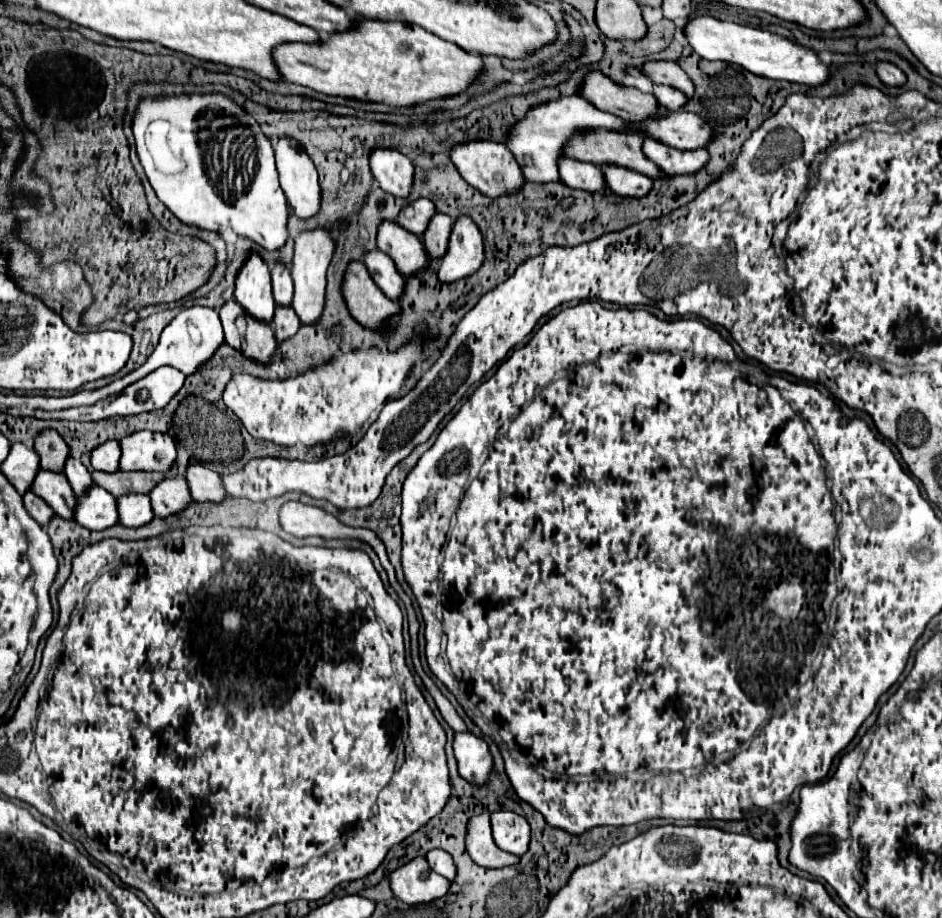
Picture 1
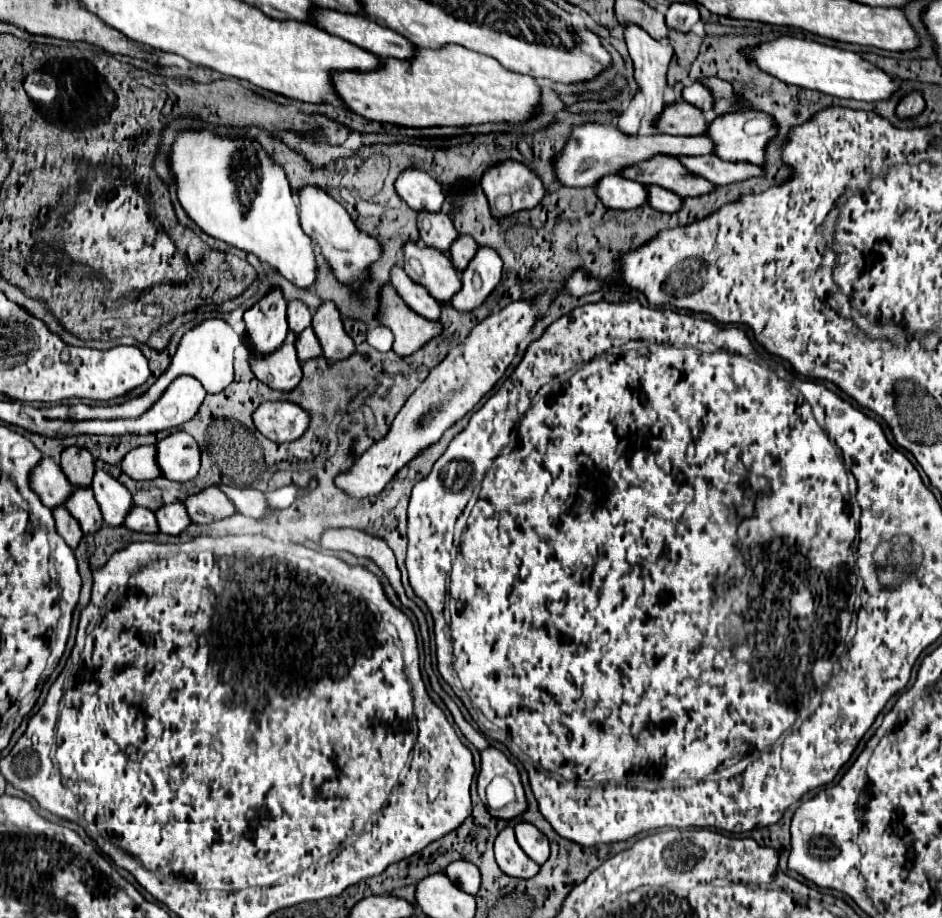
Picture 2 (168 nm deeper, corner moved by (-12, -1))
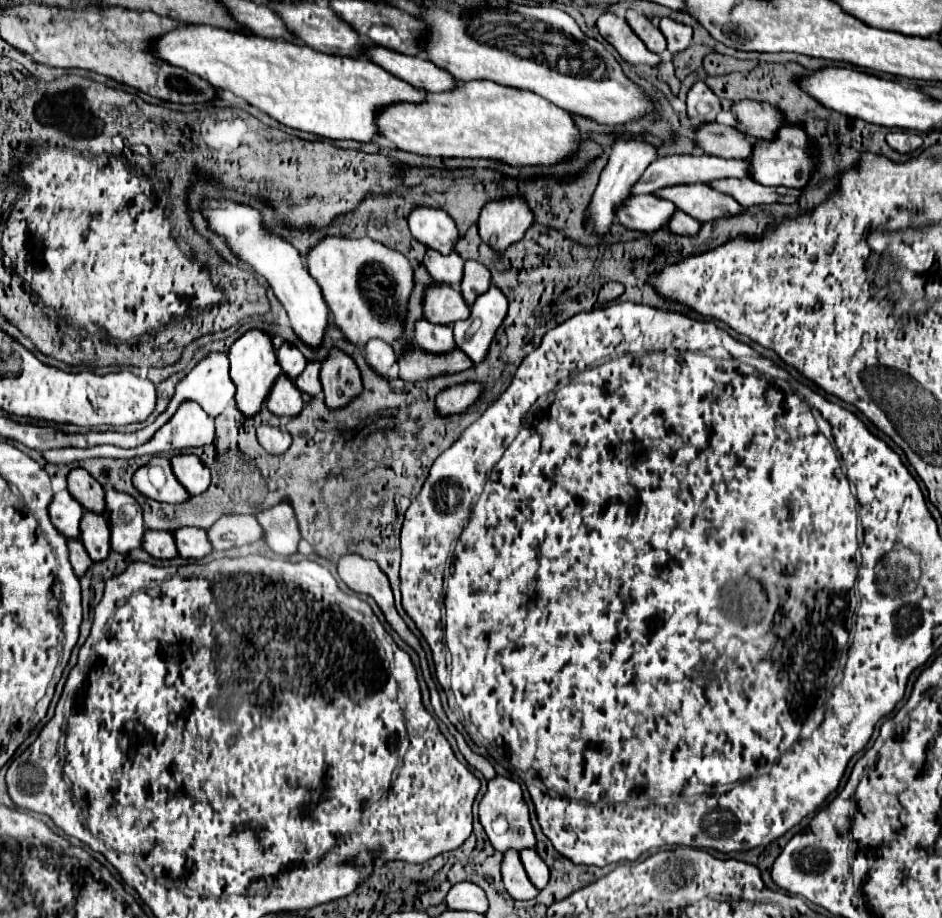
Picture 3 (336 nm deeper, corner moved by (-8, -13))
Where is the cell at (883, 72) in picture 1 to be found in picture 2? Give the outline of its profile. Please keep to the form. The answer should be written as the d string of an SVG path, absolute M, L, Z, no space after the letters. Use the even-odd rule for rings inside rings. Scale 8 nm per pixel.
M914 89L906 97L902 97L896 113L898 117L912 117L912 115L918 115L922 109L924 109L924 97L918 89Z

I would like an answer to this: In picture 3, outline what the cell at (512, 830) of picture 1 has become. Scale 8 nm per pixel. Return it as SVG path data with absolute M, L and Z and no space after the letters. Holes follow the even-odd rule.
M524 851L520 853L520 859L524 863L524 869L526 869L526 875L528 879L532 881L532 885L536 889L544 889L548 885L548 879L550 879L550 871L546 867L546 863L540 859L540 855L536 851Z

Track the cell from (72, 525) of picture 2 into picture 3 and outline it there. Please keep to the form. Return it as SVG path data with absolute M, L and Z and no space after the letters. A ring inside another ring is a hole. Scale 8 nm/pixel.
M70 541L68 547L70 547L70 561L72 561L72 567L74 567L74 573L78 577L82 577L90 569L92 559L88 557L88 553L86 553L86 549L80 541Z

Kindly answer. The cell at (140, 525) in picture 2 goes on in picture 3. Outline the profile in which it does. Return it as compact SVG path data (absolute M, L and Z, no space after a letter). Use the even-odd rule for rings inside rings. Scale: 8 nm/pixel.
M148 529L144 533L144 549L156 559L174 559L178 557L176 541L172 533L156 533Z

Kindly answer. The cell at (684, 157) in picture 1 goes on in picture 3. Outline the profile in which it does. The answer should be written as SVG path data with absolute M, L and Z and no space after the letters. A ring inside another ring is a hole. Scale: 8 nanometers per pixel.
M724 179L710 183L714 189L732 195L740 205L770 205L770 203L784 203L792 205L798 201L802 189L788 189L788 187L766 187L752 179Z

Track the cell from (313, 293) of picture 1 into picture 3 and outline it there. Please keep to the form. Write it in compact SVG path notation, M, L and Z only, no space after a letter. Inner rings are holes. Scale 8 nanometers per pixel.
M332 349L330 357L322 363L320 379L326 395L326 407L330 411L346 407L362 393L362 381L356 363L338 349Z

